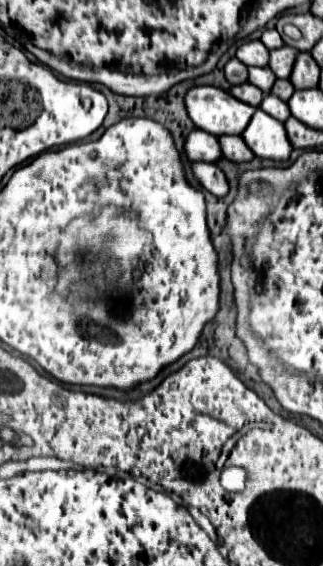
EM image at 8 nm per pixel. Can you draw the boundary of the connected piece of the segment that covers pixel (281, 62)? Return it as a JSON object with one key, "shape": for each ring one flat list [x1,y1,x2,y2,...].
{"shape":[[281,46,277,50,271,50,269,52,269,68,271,68,271,72,277,78,289,78,297,52,299,50,291,48,291,46]]}

